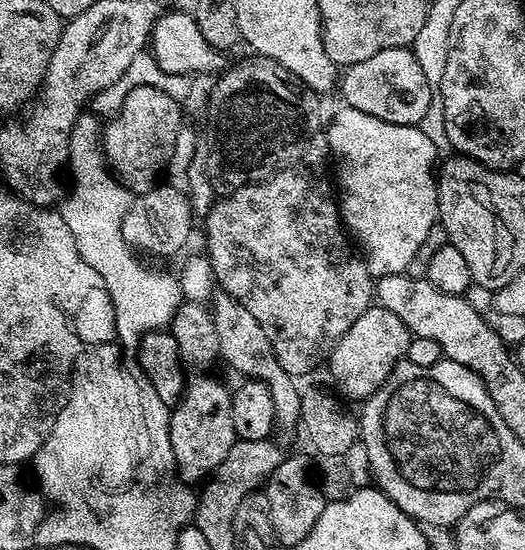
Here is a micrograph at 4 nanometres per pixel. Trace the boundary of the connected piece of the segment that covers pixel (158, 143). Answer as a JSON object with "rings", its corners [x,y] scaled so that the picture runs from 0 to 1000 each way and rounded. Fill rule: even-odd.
{"rings":[[[255,156],[238,173],[232,207],[200,224],[190,244],[194,280],[217,322],[250,347],[276,349],[303,329],[301,315],[318,307],[339,244],[350,233],[341,180],[320,175],[303,156]]]}

